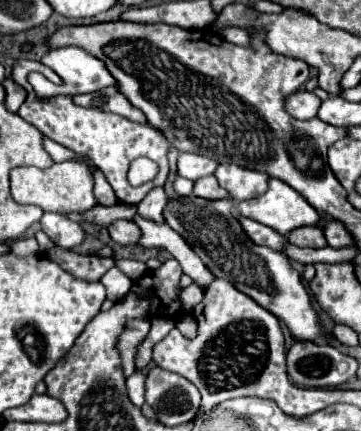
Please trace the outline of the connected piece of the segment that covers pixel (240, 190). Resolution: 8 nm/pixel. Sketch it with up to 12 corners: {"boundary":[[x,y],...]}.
{"boundary":[[220,165],[216,179],[236,201],[266,193],[270,175]]}

